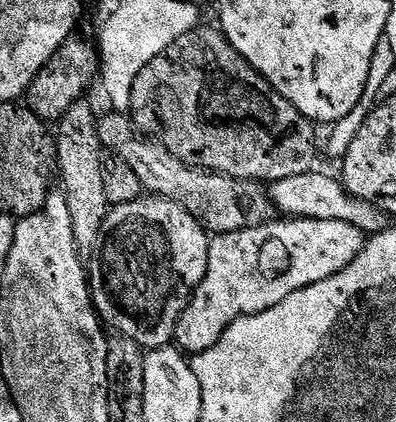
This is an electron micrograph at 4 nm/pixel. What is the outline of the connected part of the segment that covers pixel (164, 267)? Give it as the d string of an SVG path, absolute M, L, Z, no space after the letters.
M143 194L135 202L116 205L103 222L91 252L93 261L87 264L89 291L102 325L114 328L116 335L131 338L143 350L172 345L179 318L207 274L210 239L210 233L183 206L162 196Z

